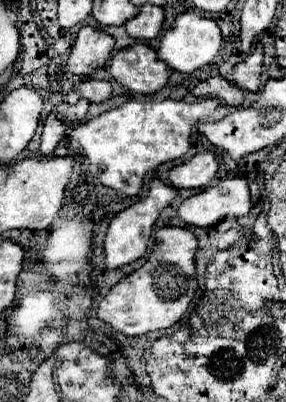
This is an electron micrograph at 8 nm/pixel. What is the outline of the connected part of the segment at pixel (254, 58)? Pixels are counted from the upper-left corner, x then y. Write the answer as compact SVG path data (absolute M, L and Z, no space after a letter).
M257 43L247 59L243 63L235 65L235 69L233 69L233 81L239 87L247 89L247 91L257 91L259 89L259 77L261 77L263 59L263 46L261 43Z

